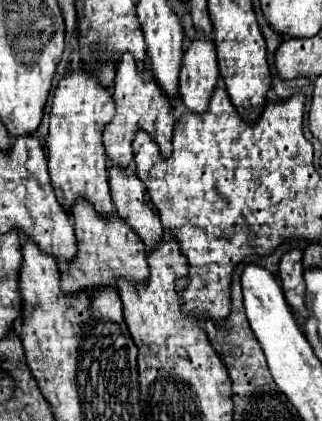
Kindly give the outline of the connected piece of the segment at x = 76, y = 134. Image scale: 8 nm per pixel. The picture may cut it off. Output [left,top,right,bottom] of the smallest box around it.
[47,70,115,216]

